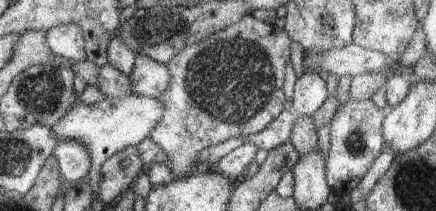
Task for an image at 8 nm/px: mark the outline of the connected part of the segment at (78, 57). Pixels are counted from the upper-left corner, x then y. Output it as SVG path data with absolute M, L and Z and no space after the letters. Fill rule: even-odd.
M77 22L53 26L45 32L47 45L54 55L68 62L79 63L87 60L85 38Z

